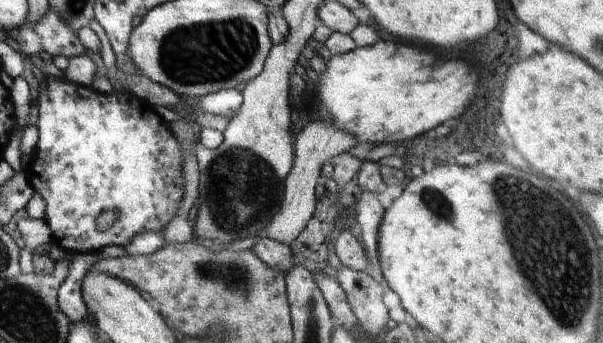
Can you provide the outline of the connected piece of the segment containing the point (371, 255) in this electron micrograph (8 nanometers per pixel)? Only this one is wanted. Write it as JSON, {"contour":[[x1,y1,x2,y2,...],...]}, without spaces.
{"contour":[[363,191,361,197,356,199,353,208,355,209,356,221,363,234,361,239,367,247,365,253,369,263,369,273,384,283,379,271,378,234,385,210,379,203,377,195,367,191]]}

